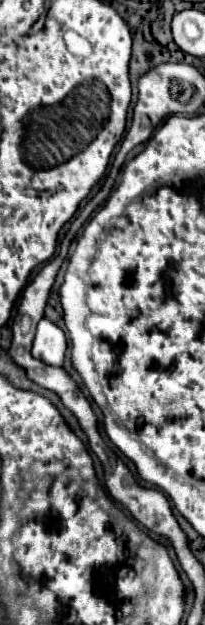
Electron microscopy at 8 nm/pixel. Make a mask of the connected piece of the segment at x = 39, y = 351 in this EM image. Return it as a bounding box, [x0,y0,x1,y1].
[33,319,67,367]

